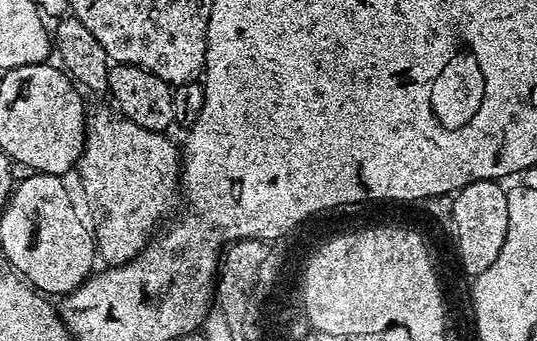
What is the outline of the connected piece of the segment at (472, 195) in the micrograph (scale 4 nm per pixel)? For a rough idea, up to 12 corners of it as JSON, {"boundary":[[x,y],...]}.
{"boundary":[[459,187],[452,231],[470,277],[484,273],[508,233],[507,188]]}

